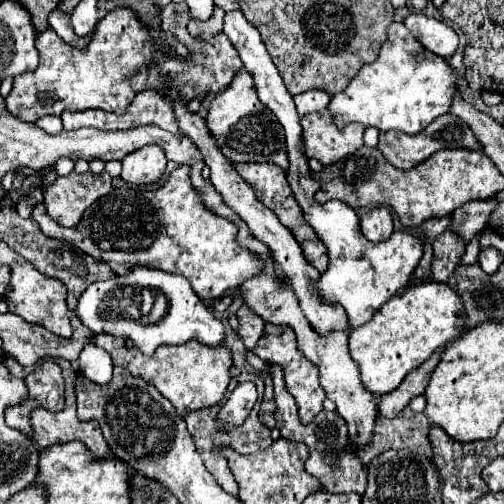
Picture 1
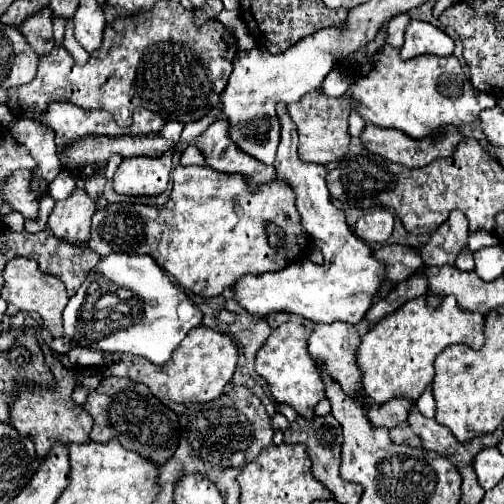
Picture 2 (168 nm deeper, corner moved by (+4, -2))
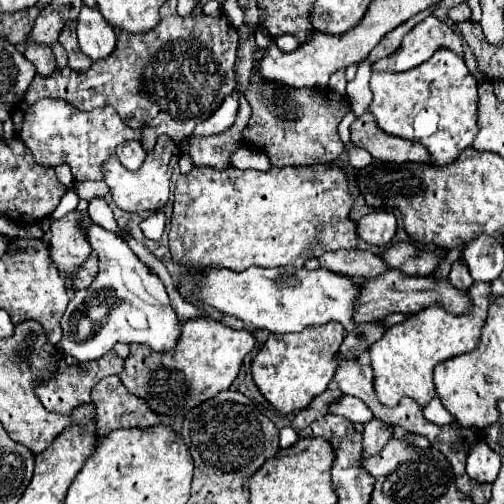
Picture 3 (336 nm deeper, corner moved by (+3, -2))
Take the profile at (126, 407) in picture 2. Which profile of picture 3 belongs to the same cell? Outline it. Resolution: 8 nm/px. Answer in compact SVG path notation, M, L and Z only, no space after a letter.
M117 375L101 379L93 387L93 403L97 407L97 433L105 437L113 429L147 429L159 425L159 417L145 401L133 397Z

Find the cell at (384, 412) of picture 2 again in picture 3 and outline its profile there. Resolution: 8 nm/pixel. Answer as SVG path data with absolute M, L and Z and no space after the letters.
M373 419L373 421L365 423L365 429L363 429L363 457L369 459L369 457L377 455L387 445L389 439L391 439L391 429L385 427L381 421Z

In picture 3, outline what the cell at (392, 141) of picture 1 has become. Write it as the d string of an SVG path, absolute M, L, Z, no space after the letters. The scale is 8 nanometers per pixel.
M365 111L361 117L357 117L351 123L351 141L369 151L373 159L385 161L385 163L427 163L429 153L421 143L397 139L393 135L387 135L379 129L375 117Z

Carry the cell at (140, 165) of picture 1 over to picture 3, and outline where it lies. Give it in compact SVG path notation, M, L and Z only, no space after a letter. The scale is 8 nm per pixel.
M161 135L153 153L149 153L143 161L143 165L137 171L129 171L125 169L119 159L113 155L109 161L105 161L105 165L101 167L103 179L111 189L111 197L115 201L115 205L123 211L131 211L131 213L155 213L161 211L163 205L169 201L169 185L171 185L171 173L177 165L181 157L181 151L177 147L177 143L173 143L169 137Z

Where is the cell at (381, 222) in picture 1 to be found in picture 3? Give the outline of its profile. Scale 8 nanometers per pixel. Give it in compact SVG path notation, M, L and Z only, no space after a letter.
M371 213L357 221L357 235L369 245L385 247L395 235L395 215L393 213Z

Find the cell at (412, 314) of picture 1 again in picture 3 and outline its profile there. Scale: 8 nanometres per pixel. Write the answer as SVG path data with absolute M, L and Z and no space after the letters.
M475 283L475 291L467 291L471 301L471 309L453 315L443 309L441 303L429 305L417 315L411 315L407 321L393 325L385 331L385 335L371 345L371 363L375 371L375 391L383 405L395 407L401 397L415 399L421 407L425 407L435 397L433 385L433 369L437 363L457 357L461 353L469 353L479 345L481 327L485 325L487 307L489 307L491 283Z

